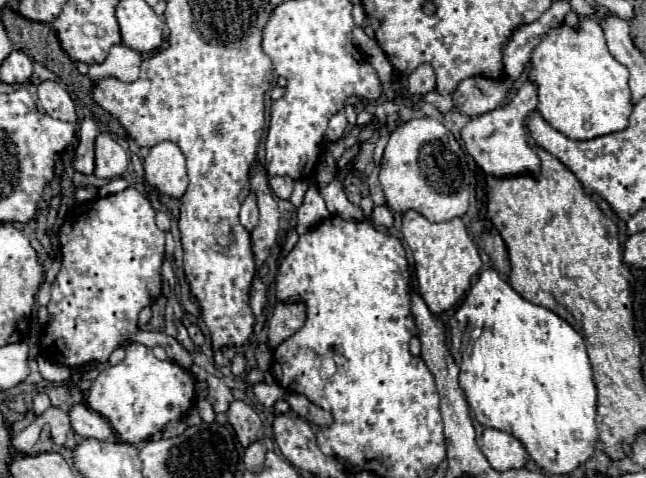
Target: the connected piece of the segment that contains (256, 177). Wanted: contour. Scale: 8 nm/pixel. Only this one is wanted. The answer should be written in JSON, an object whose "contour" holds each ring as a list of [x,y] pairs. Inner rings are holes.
{"contour":[[[256,165],[252,173],[254,175],[252,175],[250,183],[252,183],[252,189],[258,197],[258,207],[260,207],[260,219],[258,219],[256,229],[252,231],[252,251],[256,257],[256,265],[262,267],[270,255],[272,245],[278,239],[280,213],[278,213],[278,205],[270,193],[270,189],[268,189],[268,181],[262,175],[264,169],[260,165]]]}

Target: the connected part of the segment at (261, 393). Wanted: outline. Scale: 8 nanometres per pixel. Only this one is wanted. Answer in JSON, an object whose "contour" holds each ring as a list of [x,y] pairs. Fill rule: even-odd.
{"contour":[[[256,383],[254,385],[254,397],[264,405],[264,407],[272,407],[278,399],[284,397],[284,389],[276,383],[268,385],[268,383]]]}

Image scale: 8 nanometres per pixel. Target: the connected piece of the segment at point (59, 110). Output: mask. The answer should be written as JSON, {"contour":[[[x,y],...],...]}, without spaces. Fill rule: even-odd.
{"contour":[[[40,81],[38,83],[38,101],[42,109],[60,121],[72,121],[76,123],[76,111],[74,101],[70,95],[60,87],[58,81]]]}

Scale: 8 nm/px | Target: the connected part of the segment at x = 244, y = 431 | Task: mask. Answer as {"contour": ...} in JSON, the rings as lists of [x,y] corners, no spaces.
{"contour":[[[238,399],[232,401],[226,415],[228,415],[228,421],[234,427],[236,437],[242,447],[248,447],[262,437],[262,421],[260,421],[258,413],[244,401],[238,401]]]}

